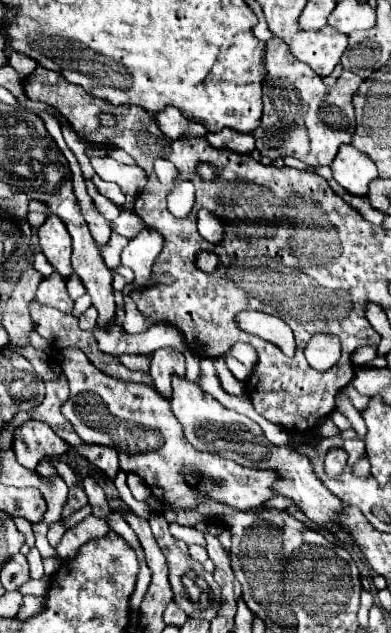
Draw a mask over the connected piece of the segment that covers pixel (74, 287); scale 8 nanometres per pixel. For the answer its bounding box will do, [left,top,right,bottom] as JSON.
[67,273,85,299]

